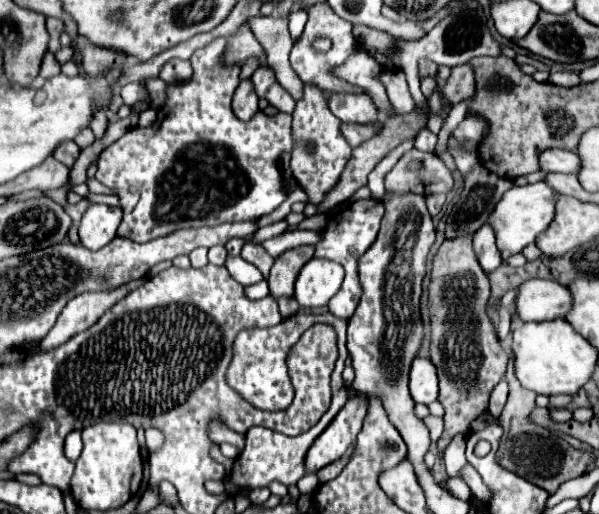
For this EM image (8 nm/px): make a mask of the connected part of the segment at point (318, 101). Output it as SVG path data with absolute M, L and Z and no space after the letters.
M310 84L304 86L304 98L296 104L292 116L294 116L292 130L296 140L312 140L316 146L312 154L308 154L302 146L298 146L292 152L292 160L290 160L292 176L296 178L300 188L306 192L308 202L320 204L320 200L324 198L324 192L328 192L332 184L336 184L336 180L340 178L346 162L352 156L352 148L344 140L344 136L340 136L340 120L330 112L326 104L326 96L316 86L310 86Z

